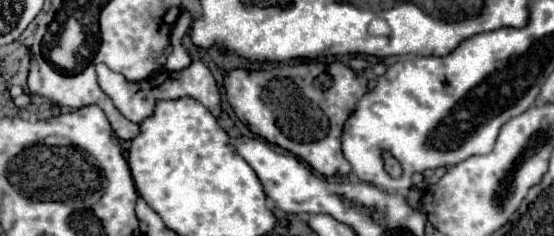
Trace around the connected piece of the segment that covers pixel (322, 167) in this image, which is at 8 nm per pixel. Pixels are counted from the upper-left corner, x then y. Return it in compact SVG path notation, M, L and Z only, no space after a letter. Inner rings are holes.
M287 60L287 62L275 64L273 68L263 68L263 70L235 68L223 76L223 88L225 88L225 98L229 106L235 110L239 120L245 120L245 124L251 128L253 134L259 134L267 142L273 142L289 150L291 154L299 156L317 174L325 178L331 178L335 174L347 176L351 172L351 164L345 160L341 150L341 134L347 118L353 114L357 102L367 92L367 80L359 72L351 70L343 62L325 64L325 62ZM275 124L283 136L275 136Z

